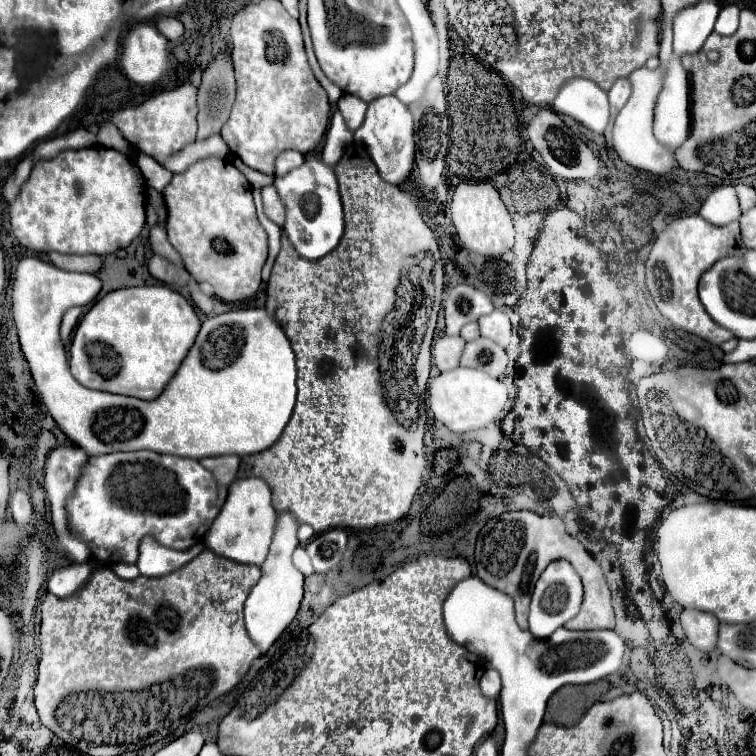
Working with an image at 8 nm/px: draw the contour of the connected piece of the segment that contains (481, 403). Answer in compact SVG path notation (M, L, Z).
M455 368L449 372L441 372L435 380L429 382L429 398L427 406L435 414L439 422L443 422L453 432L469 432L487 426L493 422L507 406L507 386L489 376L487 372L475 370L475 368Z

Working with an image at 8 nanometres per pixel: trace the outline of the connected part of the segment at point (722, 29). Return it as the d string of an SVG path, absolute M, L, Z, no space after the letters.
M735 4L725 6L715 22L715 32L721 36L731 36L731 34L735 34L737 26L739 26L739 6L735 6Z

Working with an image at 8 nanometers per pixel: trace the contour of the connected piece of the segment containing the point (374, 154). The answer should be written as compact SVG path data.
M381 96L369 102L369 110L365 122L355 130L355 142L363 144L375 162L383 180L393 186L403 184L411 172L415 162L415 138L413 138L413 116L409 108L395 96Z

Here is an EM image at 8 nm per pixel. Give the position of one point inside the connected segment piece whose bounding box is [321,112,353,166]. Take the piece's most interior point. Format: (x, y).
(336, 140)

